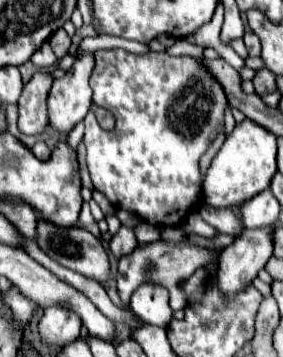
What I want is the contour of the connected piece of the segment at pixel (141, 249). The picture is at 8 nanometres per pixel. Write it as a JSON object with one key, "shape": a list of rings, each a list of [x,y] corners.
{"shape":[[[158,240],[158,242],[152,242],[148,246],[138,246],[132,254],[120,258],[120,262],[118,262],[116,286],[118,286],[120,300],[124,302],[124,306],[128,306],[132,292],[138,286],[142,286],[142,284],[162,284],[169,290],[169,304],[172,310],[184,309],[187,303],[183,291],[178,287],[178,280],[190,278],[190,274],[194,274],[194,270],[198,270],[206,262],[210,262],[214,258],[214,254],[216,254],[214,250],[190,246],[186,240],[182,240],[182,242]]]}

